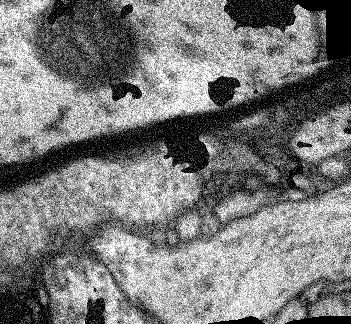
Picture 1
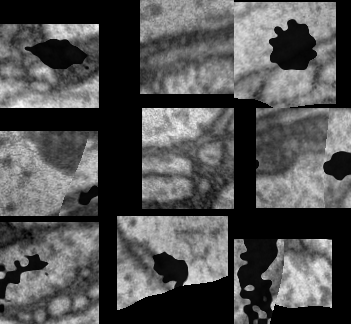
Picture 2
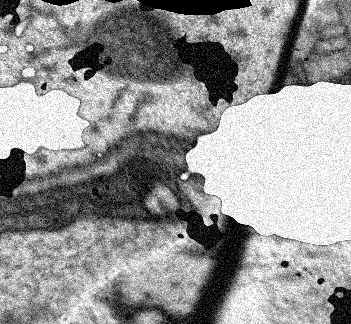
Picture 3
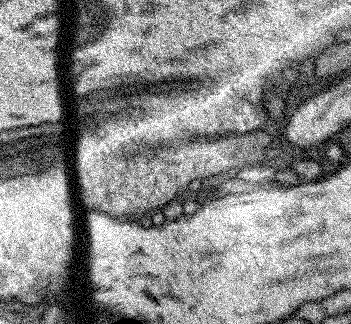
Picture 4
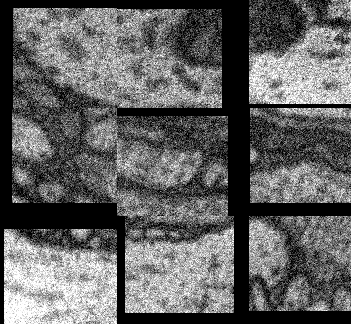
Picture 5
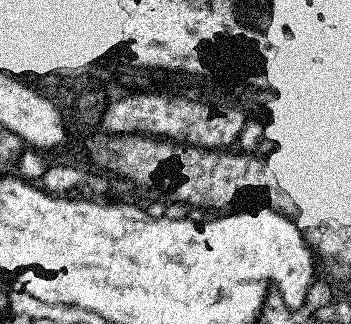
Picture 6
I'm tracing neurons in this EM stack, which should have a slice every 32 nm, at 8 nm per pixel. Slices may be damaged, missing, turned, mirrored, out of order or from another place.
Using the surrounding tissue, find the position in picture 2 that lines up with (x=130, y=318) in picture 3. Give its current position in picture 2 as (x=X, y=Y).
(x=306, y=265)

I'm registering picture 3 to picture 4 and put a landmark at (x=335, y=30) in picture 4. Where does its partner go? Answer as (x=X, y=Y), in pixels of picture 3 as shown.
(x=318, y=40)

